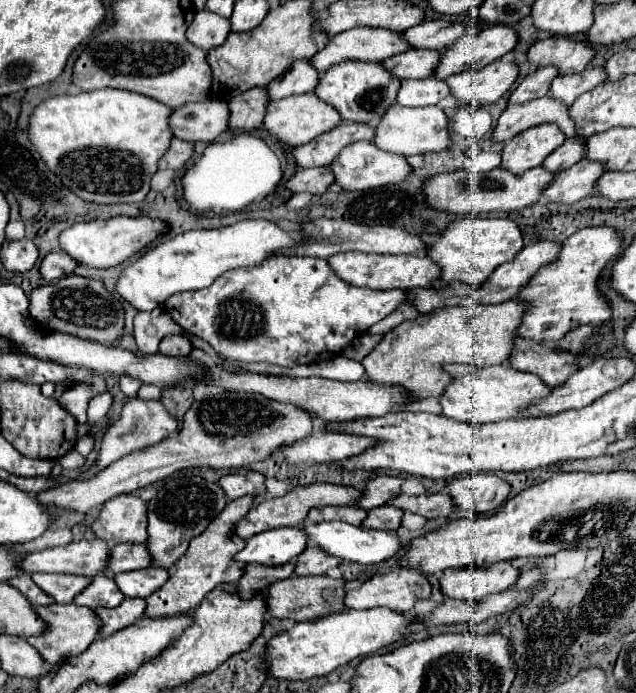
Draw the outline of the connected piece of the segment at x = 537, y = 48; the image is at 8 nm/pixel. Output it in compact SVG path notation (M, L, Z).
M548 37L536 41L526 57L532 67L556 67L558 75L570 75L586 69L594 57L594 47L568 37Z

